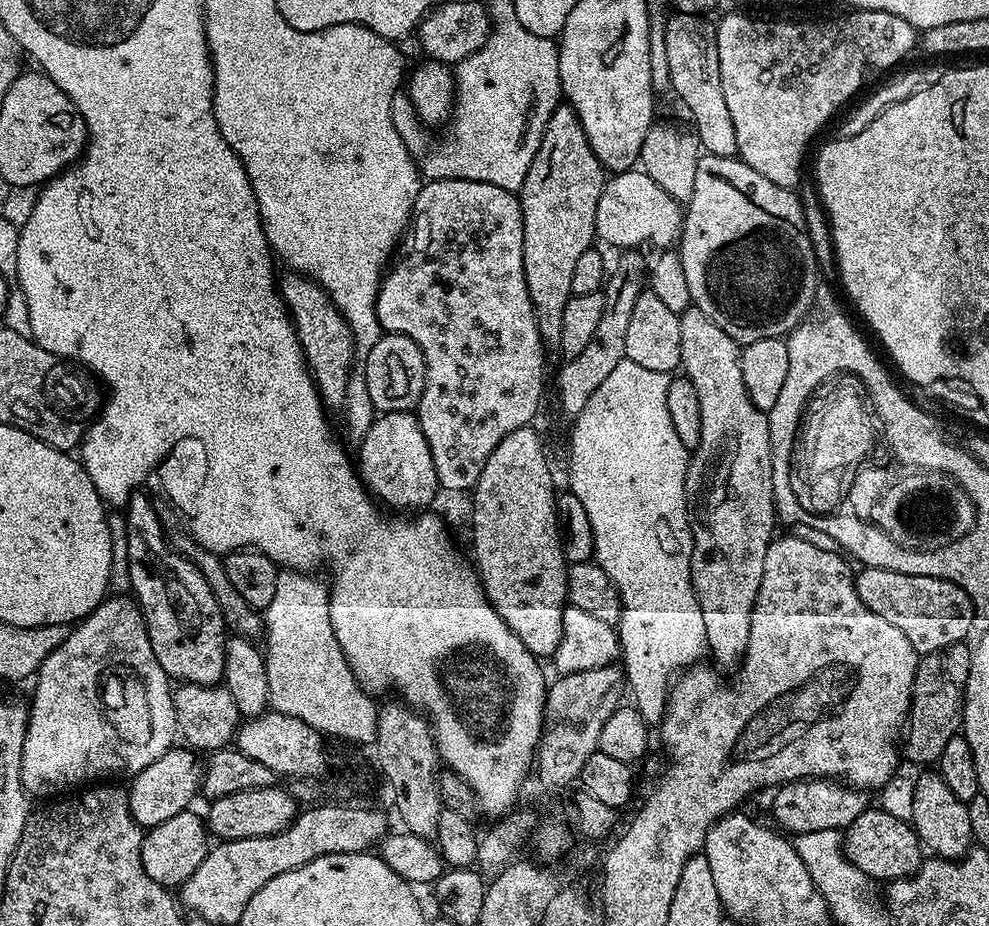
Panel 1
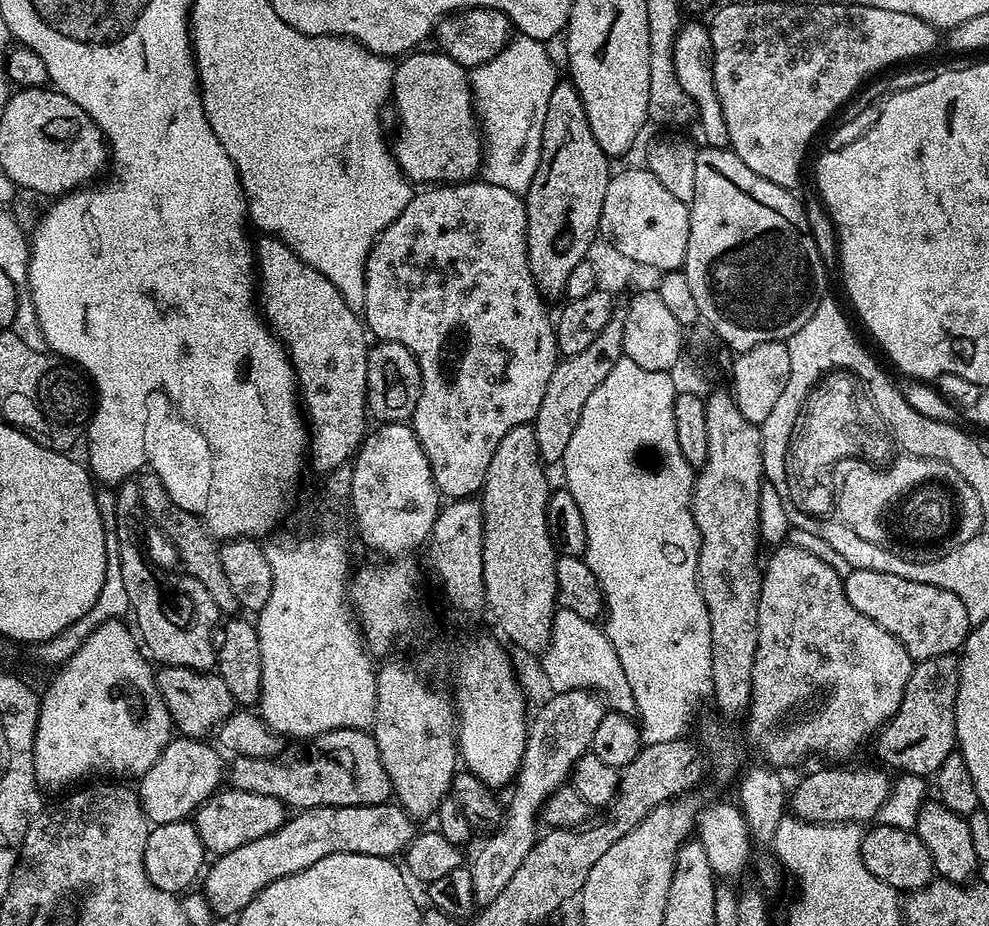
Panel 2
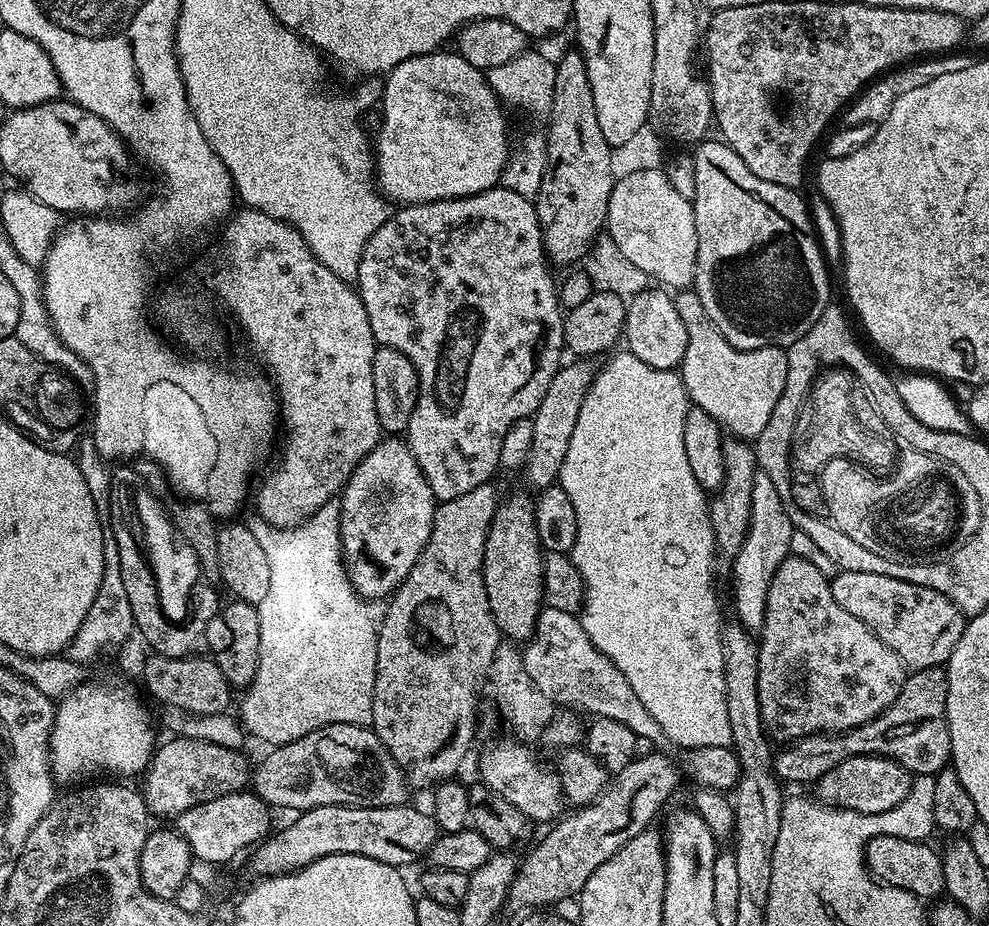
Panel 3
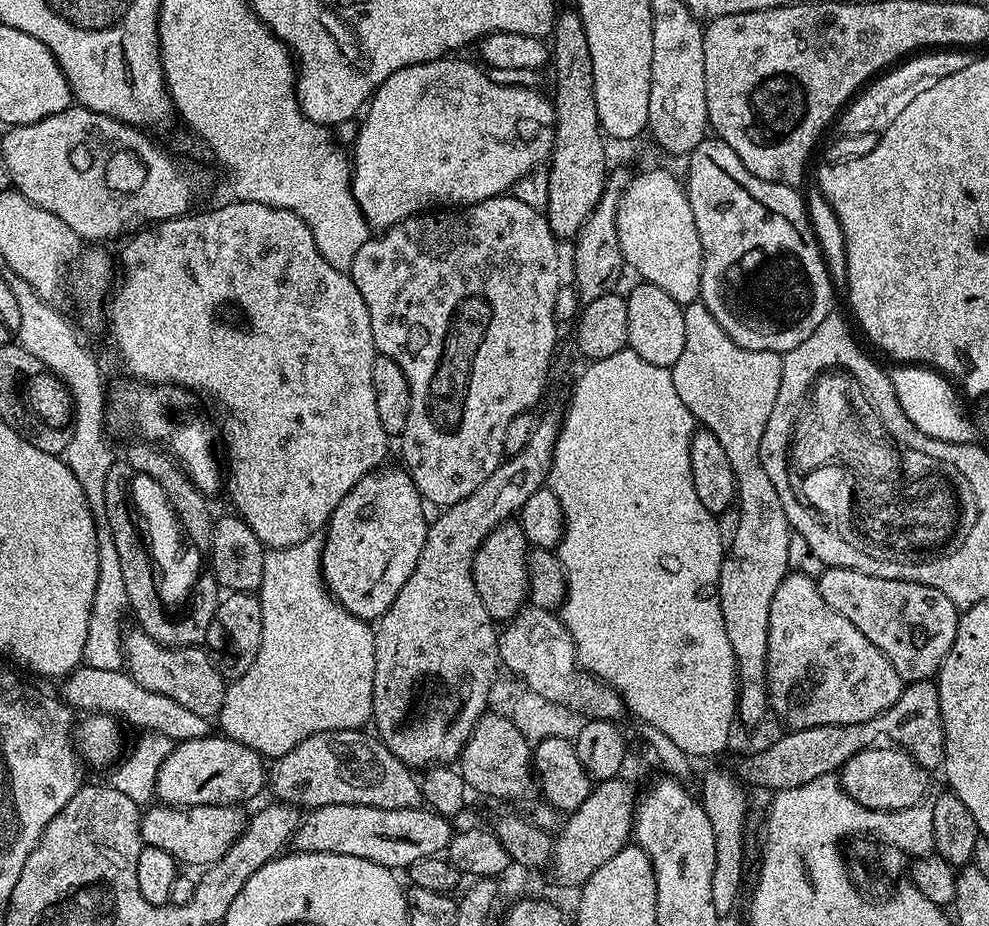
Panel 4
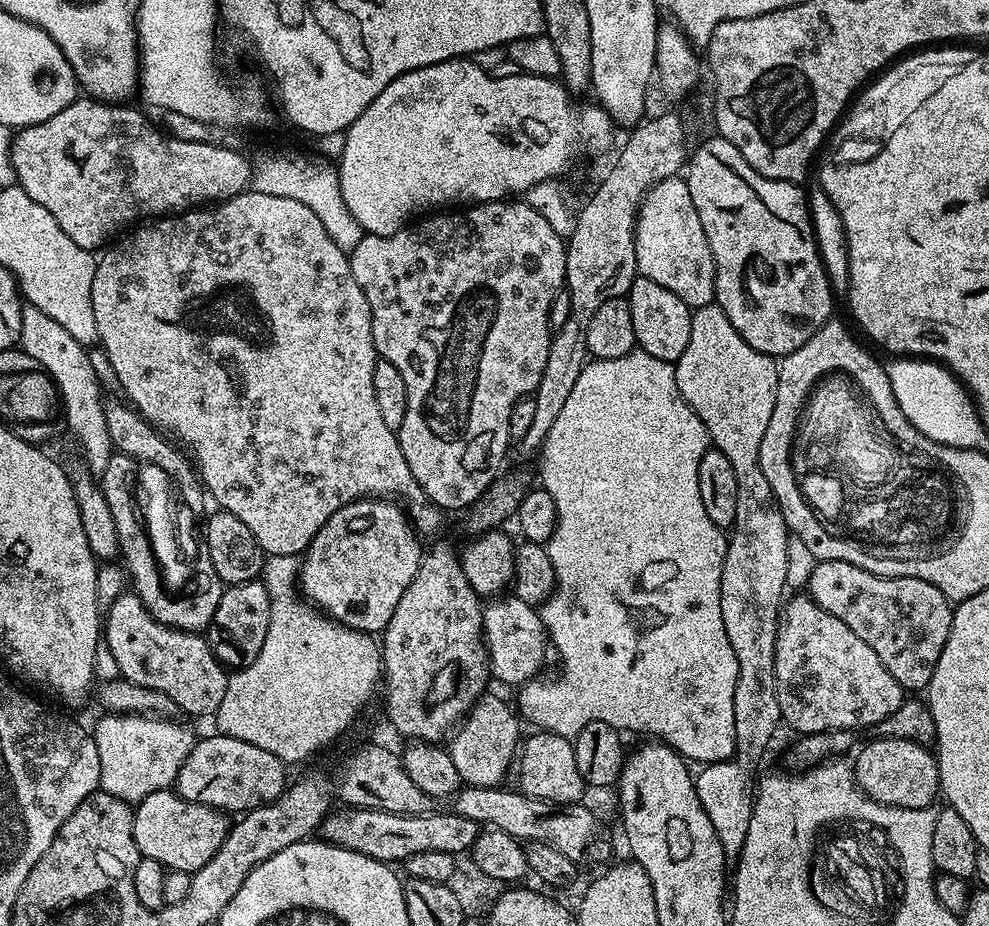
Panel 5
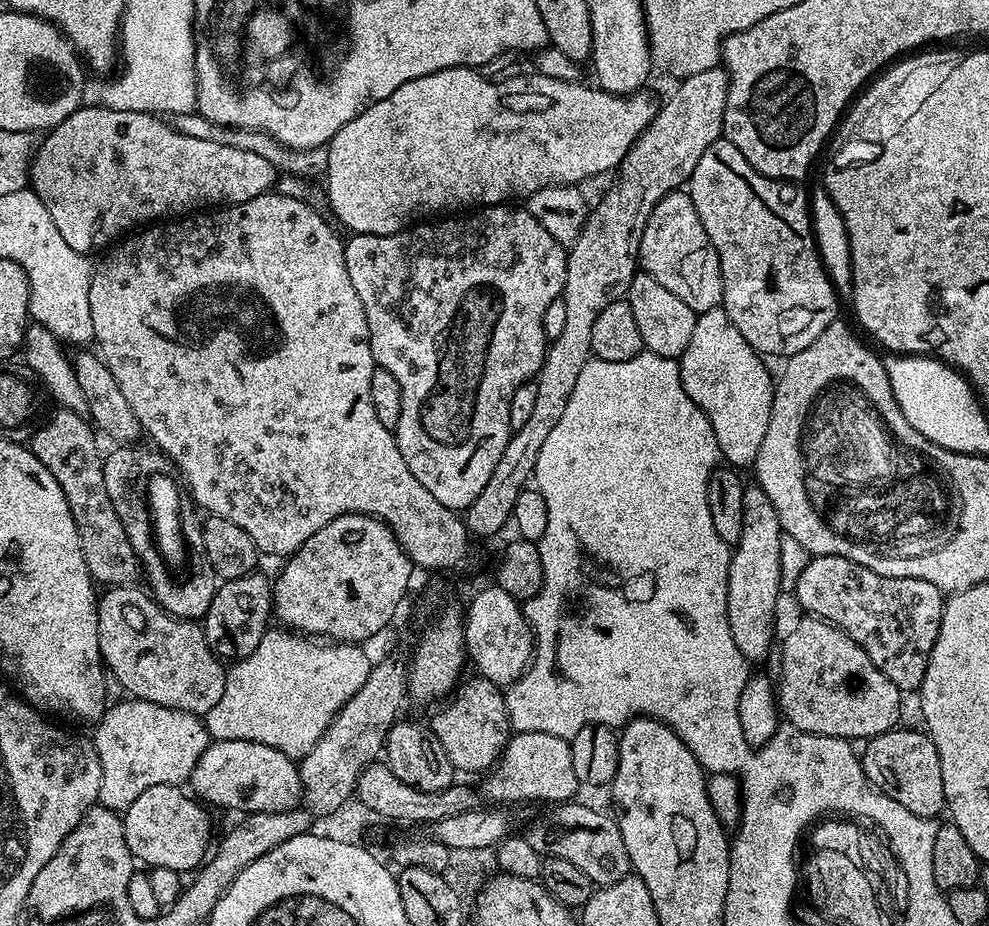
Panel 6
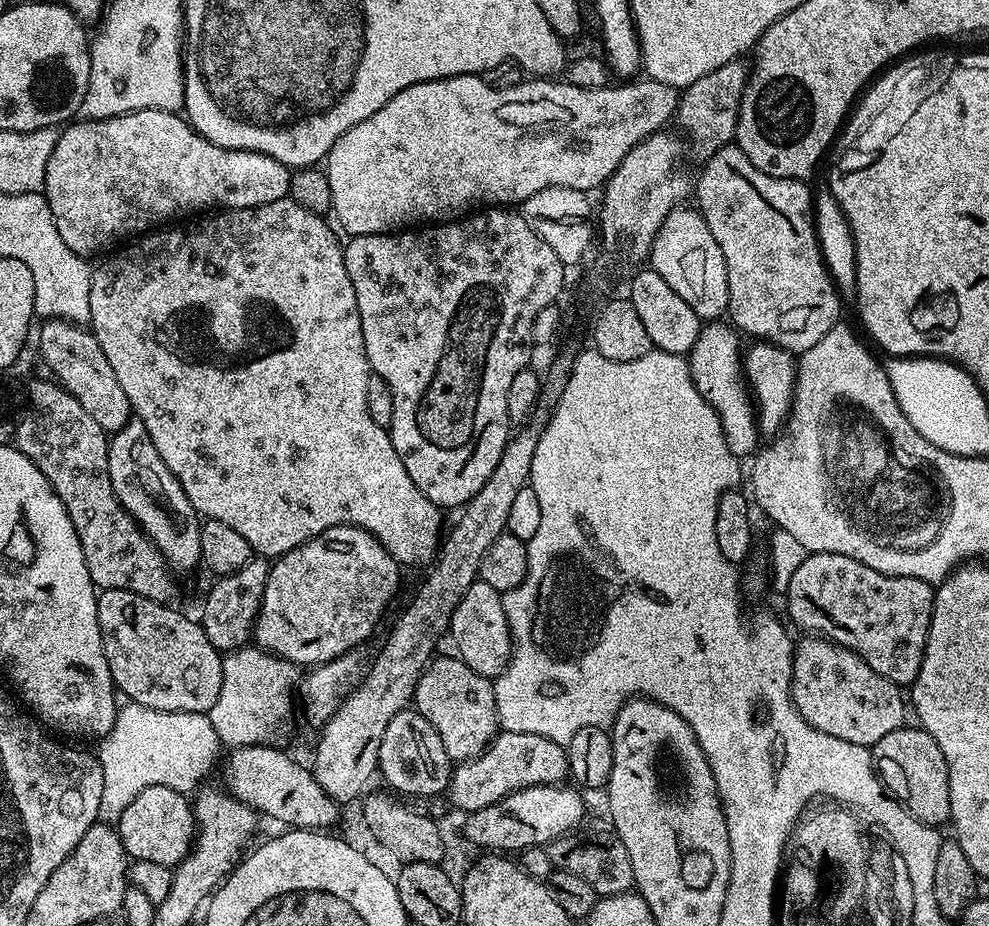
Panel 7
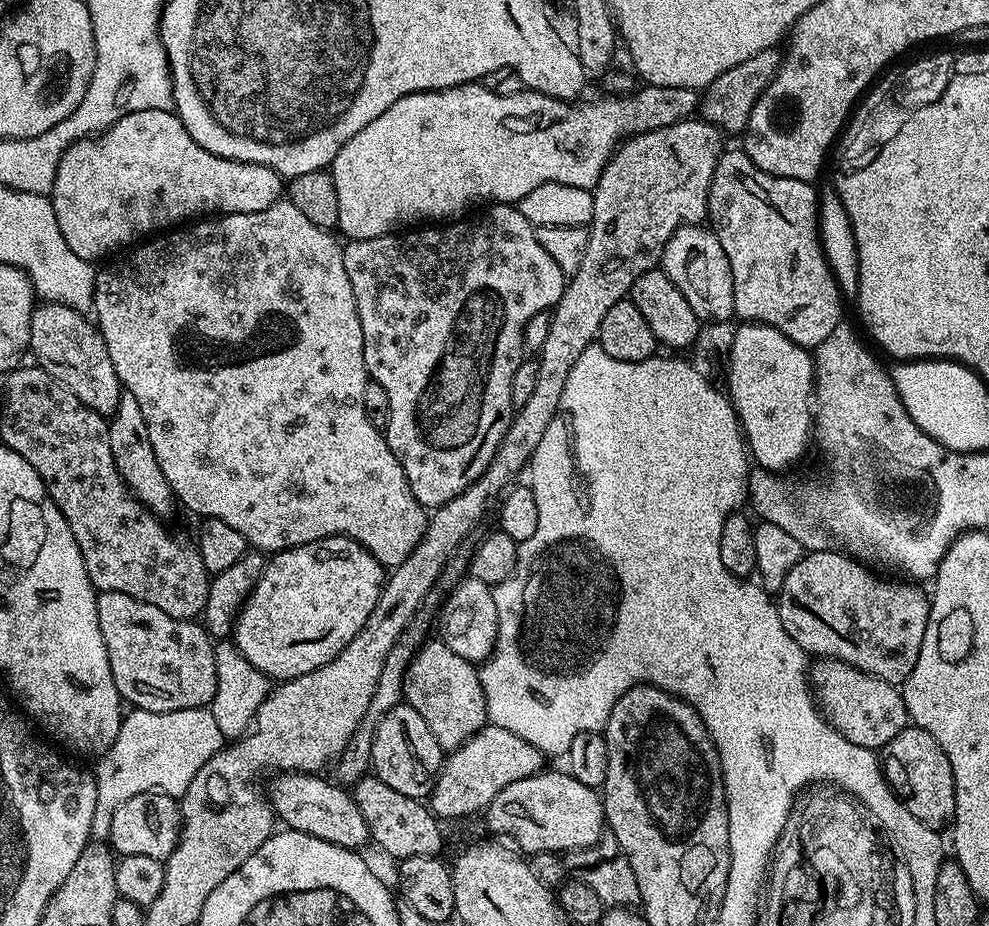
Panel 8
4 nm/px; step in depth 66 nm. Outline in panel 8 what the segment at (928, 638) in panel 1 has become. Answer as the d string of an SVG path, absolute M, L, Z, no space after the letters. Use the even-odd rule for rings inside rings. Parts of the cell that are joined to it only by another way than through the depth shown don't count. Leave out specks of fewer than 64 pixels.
M840 550L804 554L786 574L778 593L782 626L809 657L841 660L866 674L903 685L926 638L929 597L912 582L887 584L857 562Z

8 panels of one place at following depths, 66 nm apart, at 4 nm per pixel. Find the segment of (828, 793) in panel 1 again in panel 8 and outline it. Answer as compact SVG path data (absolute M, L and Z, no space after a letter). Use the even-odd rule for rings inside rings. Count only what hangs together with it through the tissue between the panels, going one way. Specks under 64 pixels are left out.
M909 726L882 749L884 777L893 792L904 801L910 814L927 828L944 830L956 819L956 787L950 758L926 730Z

